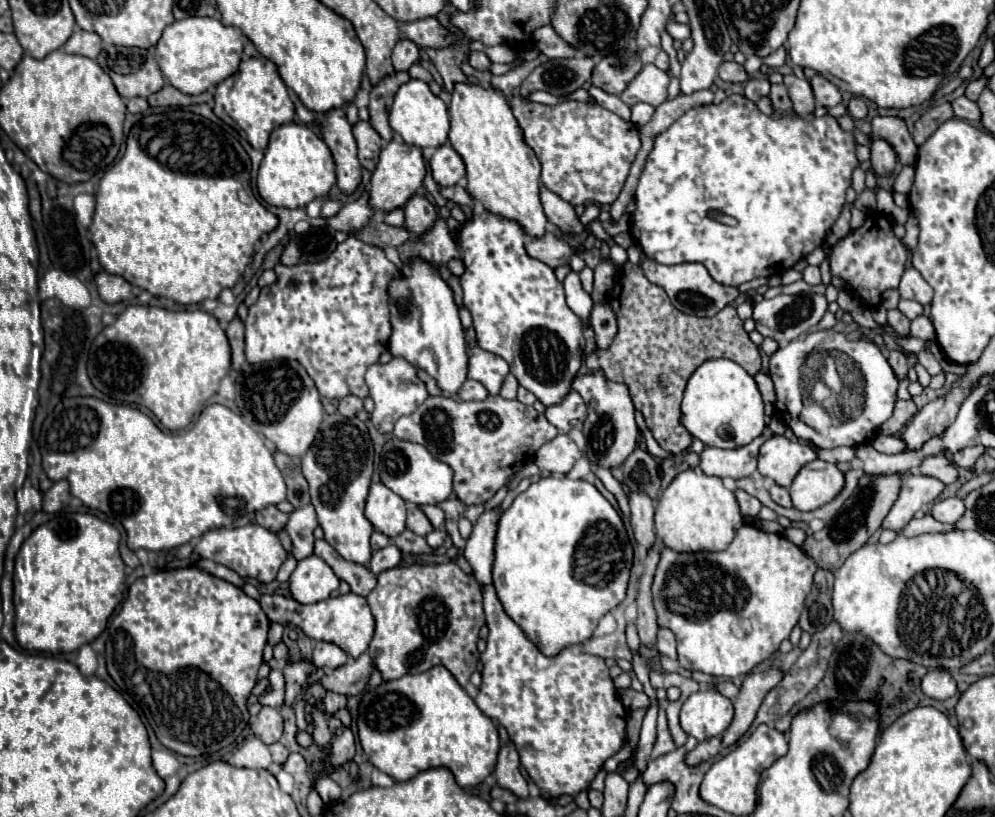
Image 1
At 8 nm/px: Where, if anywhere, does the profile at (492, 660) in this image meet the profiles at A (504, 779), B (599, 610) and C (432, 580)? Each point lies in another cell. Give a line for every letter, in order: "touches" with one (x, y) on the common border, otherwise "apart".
A: touches (517, 750)
B: touches (503, 607)
C: touches (481, 596)

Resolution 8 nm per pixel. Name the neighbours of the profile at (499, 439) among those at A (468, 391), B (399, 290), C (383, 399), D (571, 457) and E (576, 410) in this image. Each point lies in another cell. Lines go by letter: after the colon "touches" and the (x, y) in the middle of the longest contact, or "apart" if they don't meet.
A: touches (472, 400)
B: touches (449, 395)
C: touches (408, 414)
D: touches (543, 444)
E: touches (551, 423)

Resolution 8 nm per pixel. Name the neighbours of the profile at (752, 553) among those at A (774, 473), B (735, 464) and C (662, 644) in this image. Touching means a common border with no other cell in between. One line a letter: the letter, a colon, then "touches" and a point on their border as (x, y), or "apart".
A: apart
B: apart
C: touches (675, 638)

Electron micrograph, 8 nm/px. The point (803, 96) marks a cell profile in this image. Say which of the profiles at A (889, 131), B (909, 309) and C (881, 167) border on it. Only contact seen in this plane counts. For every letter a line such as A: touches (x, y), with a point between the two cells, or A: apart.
A: apart
B: apart
C: apart

